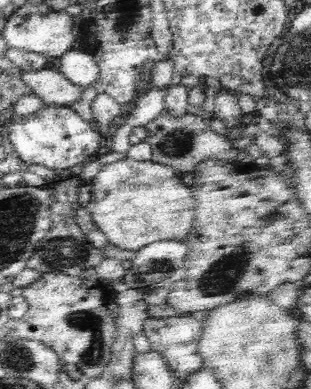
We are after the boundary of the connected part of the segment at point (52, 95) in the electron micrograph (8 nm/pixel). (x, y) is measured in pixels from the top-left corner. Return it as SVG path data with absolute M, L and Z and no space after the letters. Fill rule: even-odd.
M47 68L38 73L31 71L20 73L24 84L48 106L74 108L81 101L81 88L68 81L59 71Z

